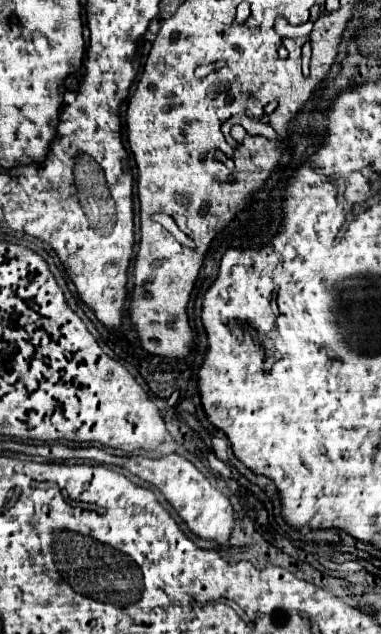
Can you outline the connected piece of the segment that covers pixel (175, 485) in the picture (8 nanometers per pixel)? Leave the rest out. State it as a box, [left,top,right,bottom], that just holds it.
[52,446,234,546]

